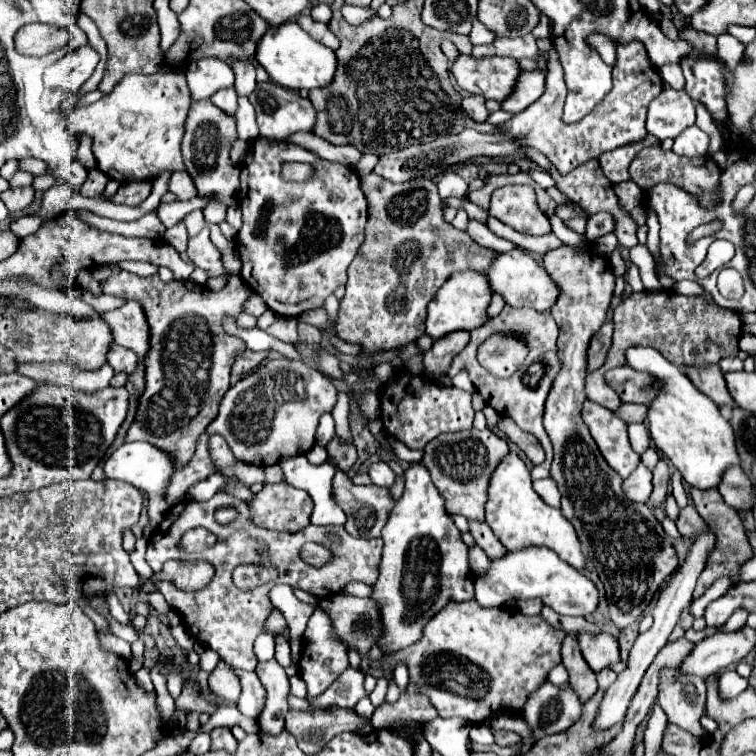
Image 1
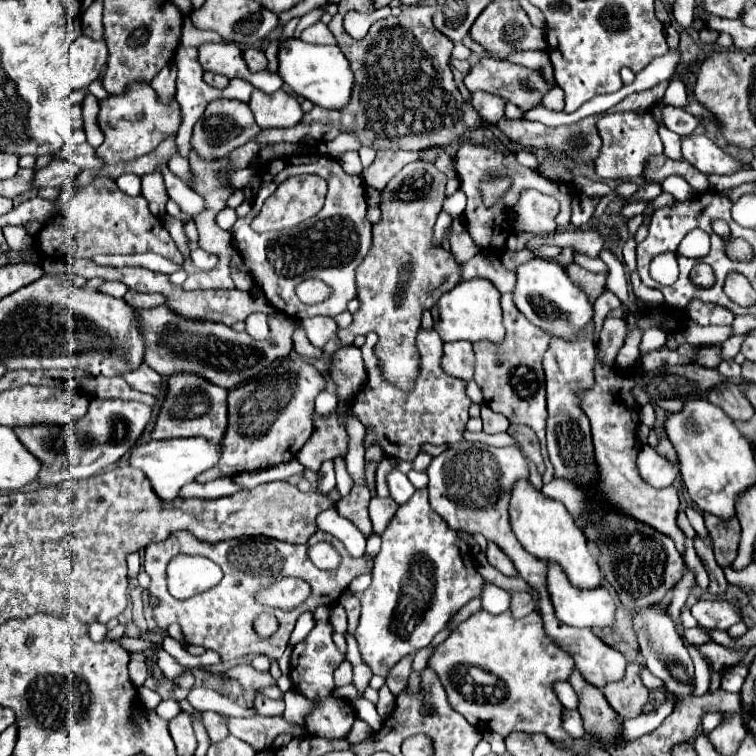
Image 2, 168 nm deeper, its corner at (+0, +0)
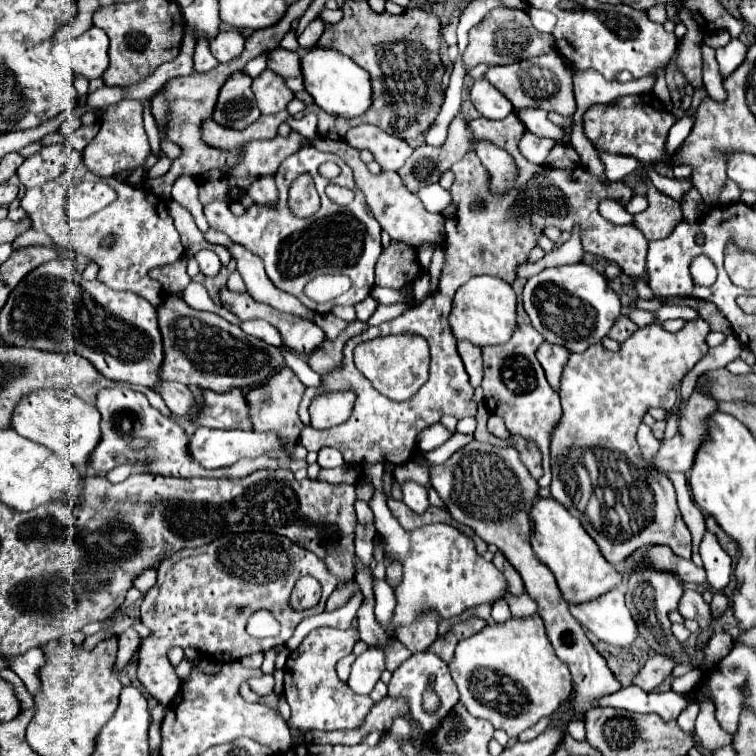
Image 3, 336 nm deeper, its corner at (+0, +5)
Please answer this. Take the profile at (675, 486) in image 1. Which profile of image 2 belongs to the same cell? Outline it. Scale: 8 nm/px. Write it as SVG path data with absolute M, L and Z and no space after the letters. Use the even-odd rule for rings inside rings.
M685 508L685 514L687 514L687 518L689 518L691 526L695 528L697 536L701 536L701 538L707 538L707 542L711 544L711 536L709 536L709 532L707 532L707 528L705 528L703 514L701 514L699 510L695 510L695 508Z

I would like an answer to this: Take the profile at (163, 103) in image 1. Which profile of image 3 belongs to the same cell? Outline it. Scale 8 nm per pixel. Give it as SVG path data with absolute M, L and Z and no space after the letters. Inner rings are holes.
M123 99L115 105L109 105L103 113L101 129L97 137L83 149L83 165L99 175L111 177L121 169L137 169L143 165L143 159L149 155L149 139L143 129L143 105L137 99Z

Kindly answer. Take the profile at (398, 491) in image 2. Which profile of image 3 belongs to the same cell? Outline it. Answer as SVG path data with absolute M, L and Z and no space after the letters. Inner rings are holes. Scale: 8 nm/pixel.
M407 479L405 483L401 483L401 491L403 491L403 503L407 507L411 507L415 513L423 513L429 507L427 491L421 485L417 485L415 481Z

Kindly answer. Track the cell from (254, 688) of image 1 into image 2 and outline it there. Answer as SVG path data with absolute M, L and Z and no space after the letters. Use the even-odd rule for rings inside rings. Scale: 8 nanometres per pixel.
M257 694L255 708L263 716L281 716L283 708L285 708L285 702L283 700L271 700L271 698L265 698L265 696Z

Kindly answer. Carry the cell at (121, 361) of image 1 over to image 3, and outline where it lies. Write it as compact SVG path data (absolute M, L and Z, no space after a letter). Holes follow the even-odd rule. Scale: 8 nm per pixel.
M159 381L159 383L153 385L151 389L163 397L163 401L167 403L167 407L169 407L171 413L175 413L175 415L185 415L185 413L189 413L189 409L191 409L193 403L195 403L191 391L189 391L185 385L181 385L181 383Z

